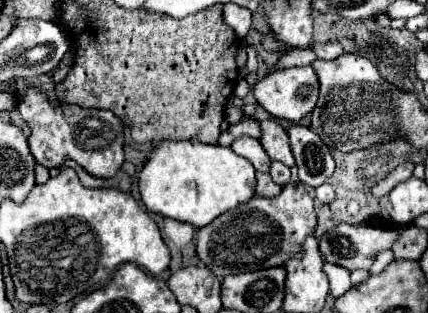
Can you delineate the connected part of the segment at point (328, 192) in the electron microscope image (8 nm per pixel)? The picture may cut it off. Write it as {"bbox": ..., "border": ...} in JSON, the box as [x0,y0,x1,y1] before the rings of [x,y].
{"bbox":[317,184,335,204],"border":[[[321,184],[317,188],[317,200],[323,204],[331,204],[335,200],[335,190],[331,184]]]}

